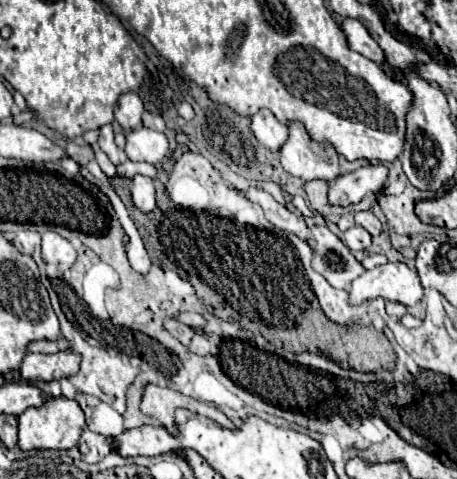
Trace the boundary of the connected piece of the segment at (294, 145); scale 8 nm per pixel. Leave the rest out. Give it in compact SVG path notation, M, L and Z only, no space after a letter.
M288 124L288 140L278 150L282 168L302 180L332 180L340 174L338 152L328 142L316 142L306 132L304 124Z

